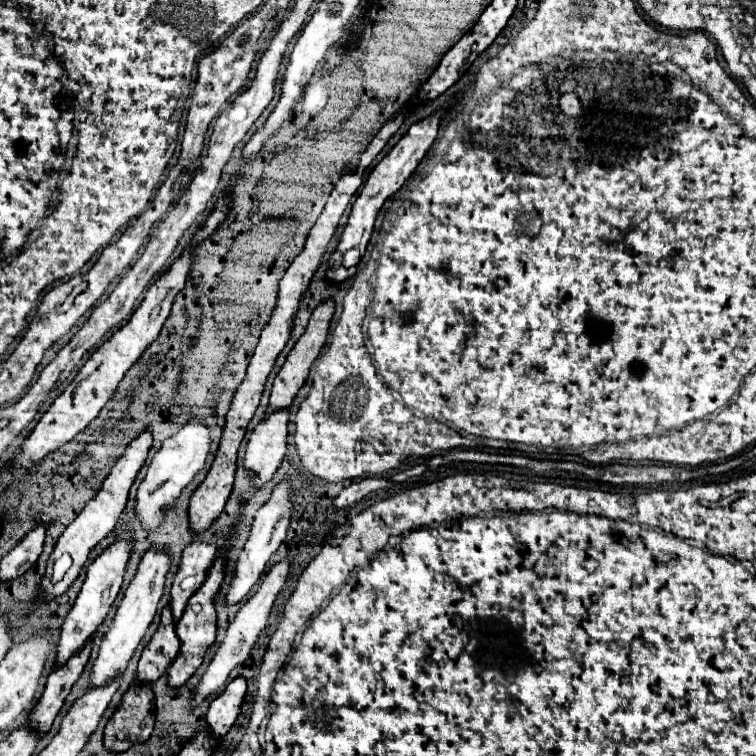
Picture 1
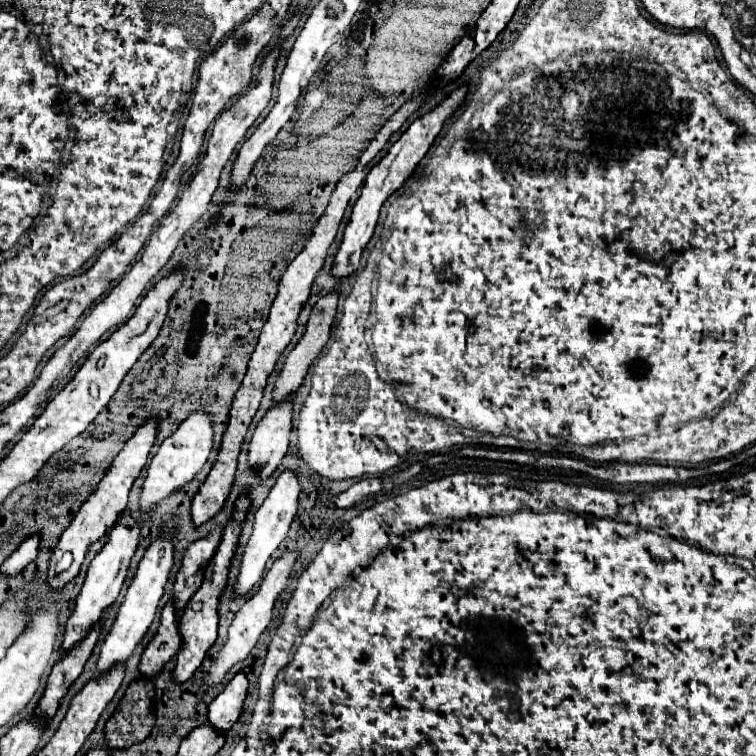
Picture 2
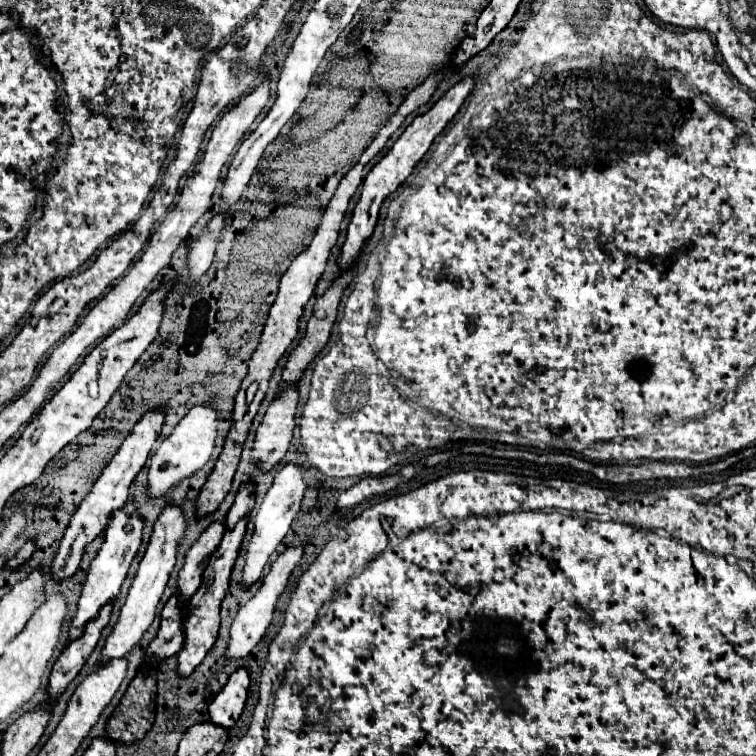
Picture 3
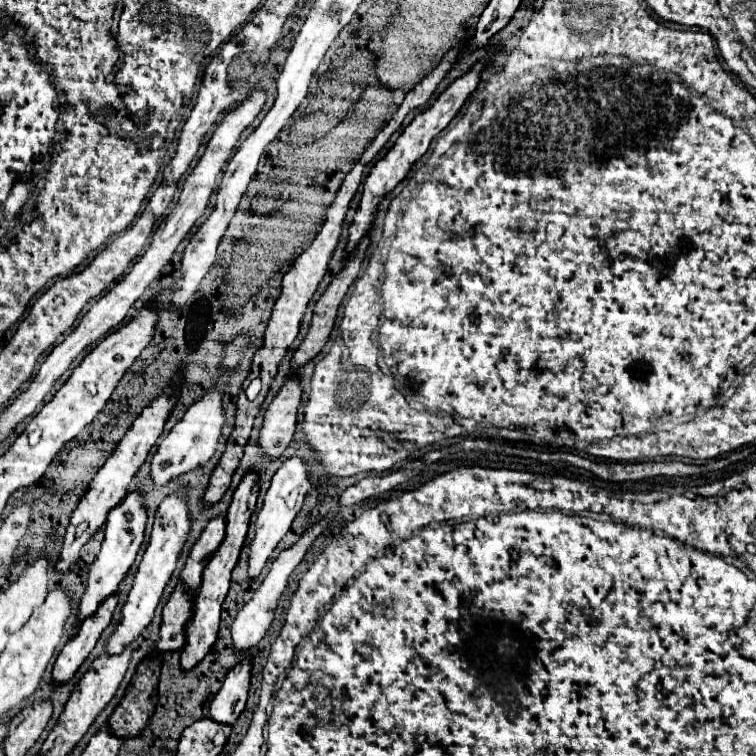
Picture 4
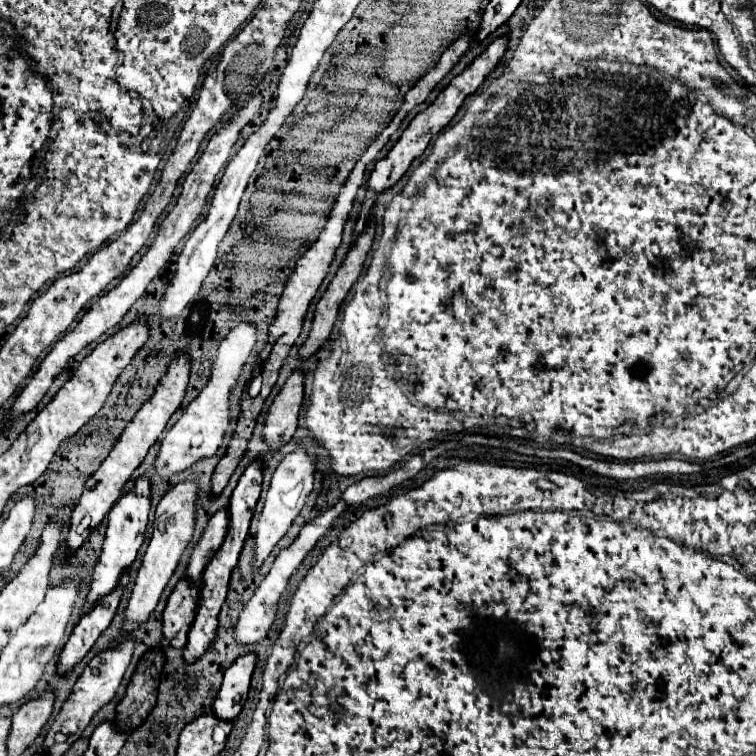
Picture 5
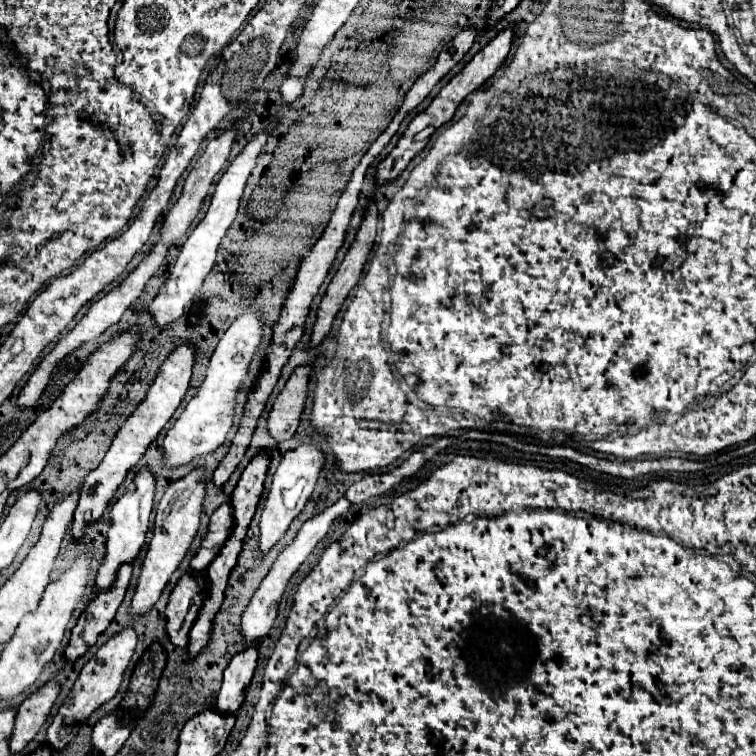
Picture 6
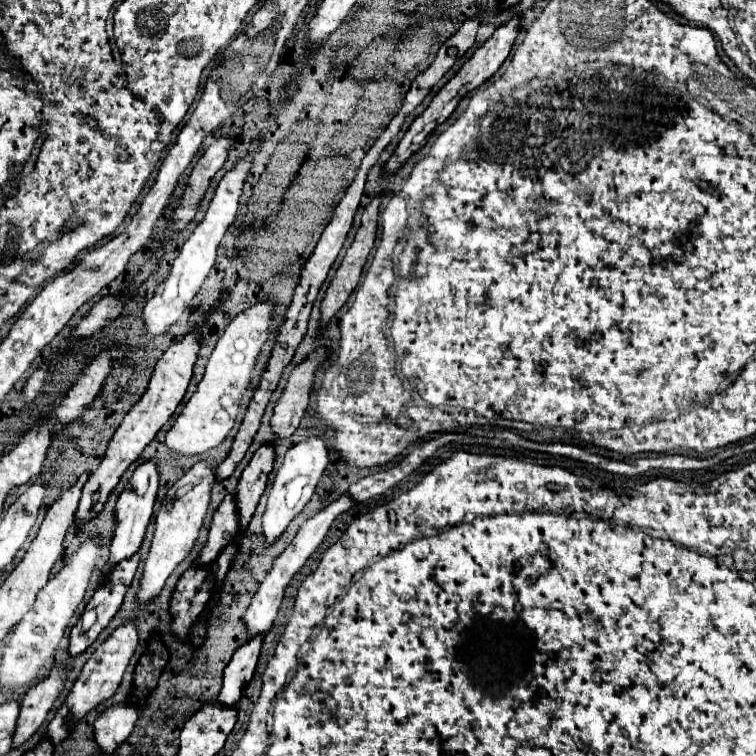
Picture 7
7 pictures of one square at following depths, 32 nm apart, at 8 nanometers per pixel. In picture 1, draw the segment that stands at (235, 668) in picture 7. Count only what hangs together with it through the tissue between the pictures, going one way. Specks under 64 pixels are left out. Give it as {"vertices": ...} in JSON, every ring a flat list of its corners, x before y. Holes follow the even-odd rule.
{"vertices":[[236,676,226,690,212,700,206,720,208,720,208,730,214,736,224,736,232,724,236,722,238,714,240,714,240,706,244,702,246,696,246,678,244,676]]}

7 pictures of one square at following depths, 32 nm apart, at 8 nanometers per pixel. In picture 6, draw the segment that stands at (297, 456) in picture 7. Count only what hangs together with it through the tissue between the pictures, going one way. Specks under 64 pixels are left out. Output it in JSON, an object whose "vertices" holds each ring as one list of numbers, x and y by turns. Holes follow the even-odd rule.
{"vertices":[[316,442,300,444,298,448,284,454,284,458,274,474,274,480,272,480,272,486,270,486,270,492,266,498,266,508,260,518,260,550,262,552,268,552,280,540,280,536,288,530,290,522,302,512,304,504,310,500,310,496,314,492,314,486,324,468,324,462,326,462,324,452,320,450,320,444,316,444]]}

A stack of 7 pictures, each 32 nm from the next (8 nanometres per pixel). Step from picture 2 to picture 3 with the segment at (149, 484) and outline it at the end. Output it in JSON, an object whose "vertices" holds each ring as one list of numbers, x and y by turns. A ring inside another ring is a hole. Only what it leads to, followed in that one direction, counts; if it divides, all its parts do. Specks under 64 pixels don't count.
{"vertices":[[204,402,198,406,192,406,190,412,178,422,178,426,172,430,170,436,166,436,160,442,160,448,156,454,150,458,150,472,148,472,148,486,152,494,162,494,170,486,178,484,182,478,194,474,200,470,212,456,214,446,216,446,216,436,218,436,218,426,220,426,220,416,214,404]]}

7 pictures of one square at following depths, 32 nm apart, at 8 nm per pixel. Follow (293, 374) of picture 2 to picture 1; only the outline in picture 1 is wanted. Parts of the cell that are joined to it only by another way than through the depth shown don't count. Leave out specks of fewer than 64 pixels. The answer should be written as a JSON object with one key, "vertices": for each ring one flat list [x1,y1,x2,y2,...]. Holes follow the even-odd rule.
{"vertices":[[328,298,328,300,320,302,320,304,316,306,316,310,312,312,312,318,310,318,310,322,308,322,308,326,306,326,306,332,300,336,300,340,296,342,296,346,294,346,292,352,288,354,288,358,286,358,282,370,278,372,278,376,276,376,276,380,274,380,268,412,274,412,274,410,278,410,278,408,284,408,284,406,290,406,290,404,292,404,296,392,300,390,300,386,302,386,304,380,308,378,308,372,310,372,314,360,318,358,322,346,326,344,328,328,330,328,330,320,332,320,332,316,334,316,334,310,336,310,336,304,334,304,332,298]]}

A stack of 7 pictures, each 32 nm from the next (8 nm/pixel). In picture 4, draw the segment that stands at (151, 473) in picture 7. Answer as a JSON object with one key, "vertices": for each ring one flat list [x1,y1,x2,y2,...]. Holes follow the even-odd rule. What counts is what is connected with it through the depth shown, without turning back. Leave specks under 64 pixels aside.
{"vertices":[[128,494,116,508,110,510,108,522,106,522,106,538,102,542,102,550,100,550,98,558,90,566,88,586,86,586,86,592,84,592,82,602,80,602,80,614,78,614,80,620,92,616,92,612,96,612,96,608,110,594,118,592,120,582,124,580,128,568,132,566,132,562,142,546,144,528,146,528,146,506,144,506,144,500,140,498,140,494]]}

